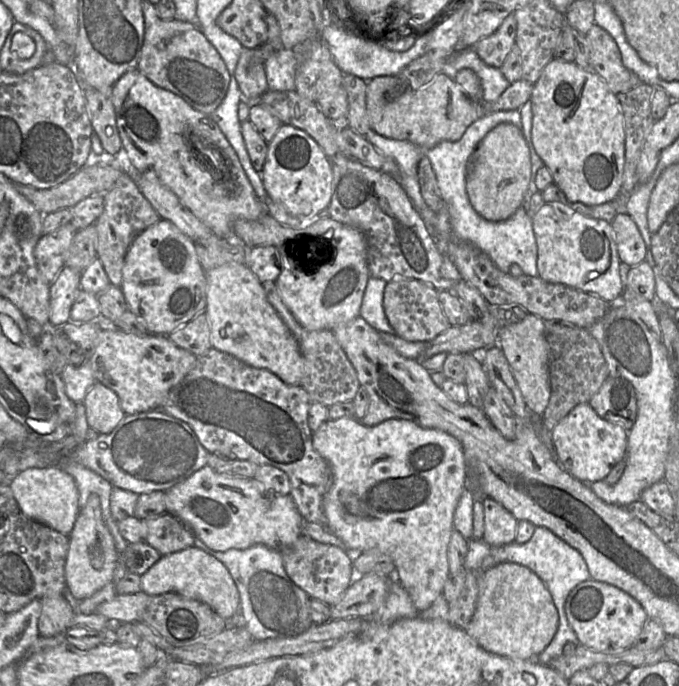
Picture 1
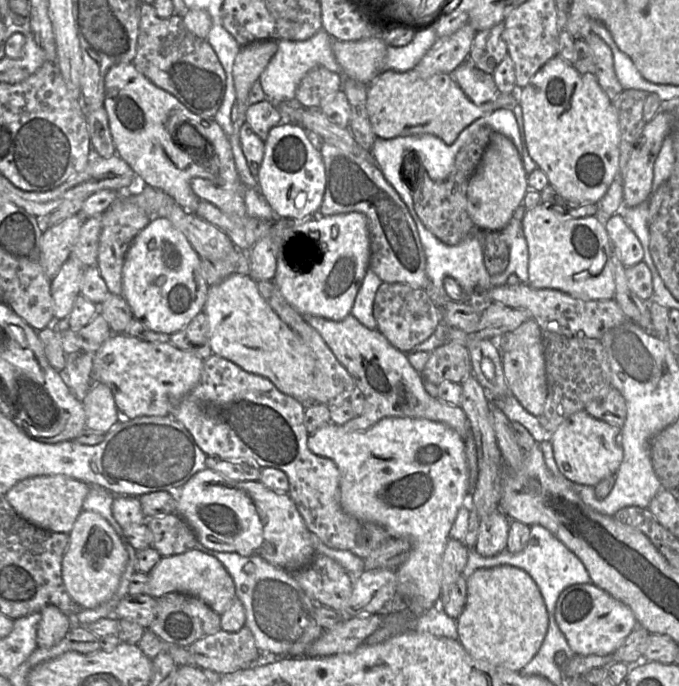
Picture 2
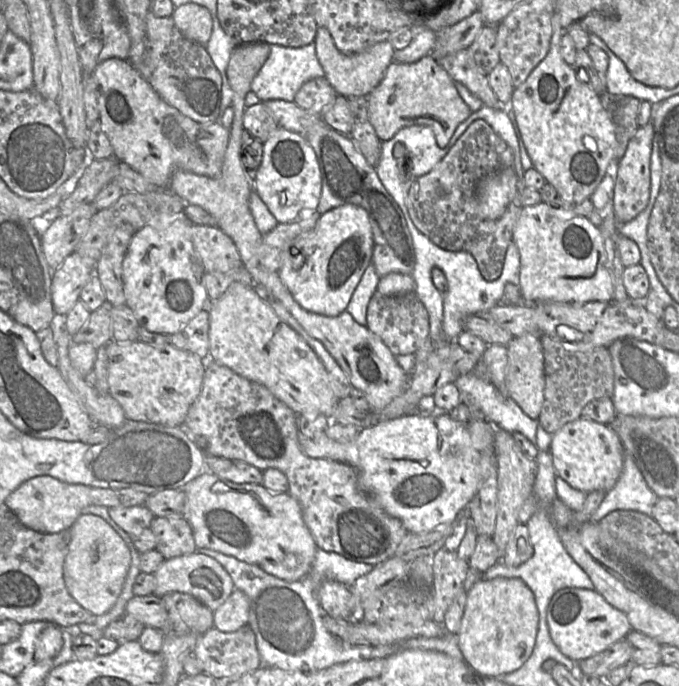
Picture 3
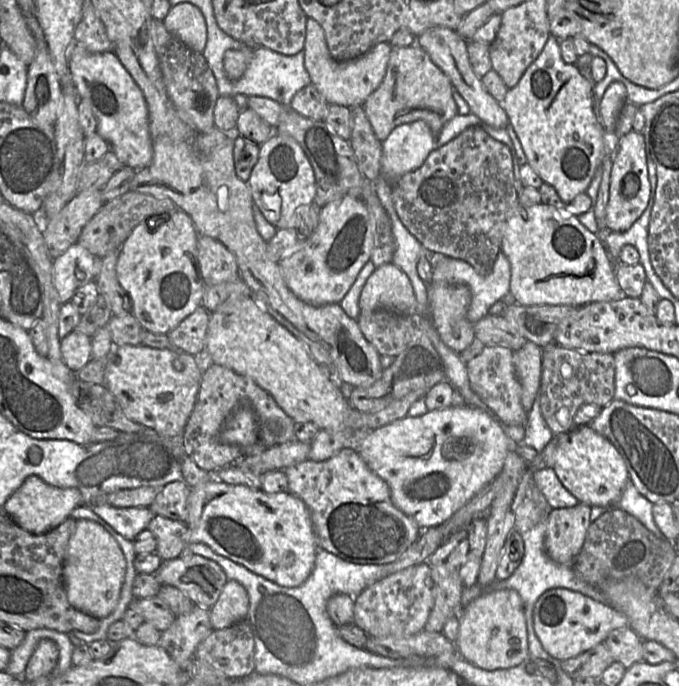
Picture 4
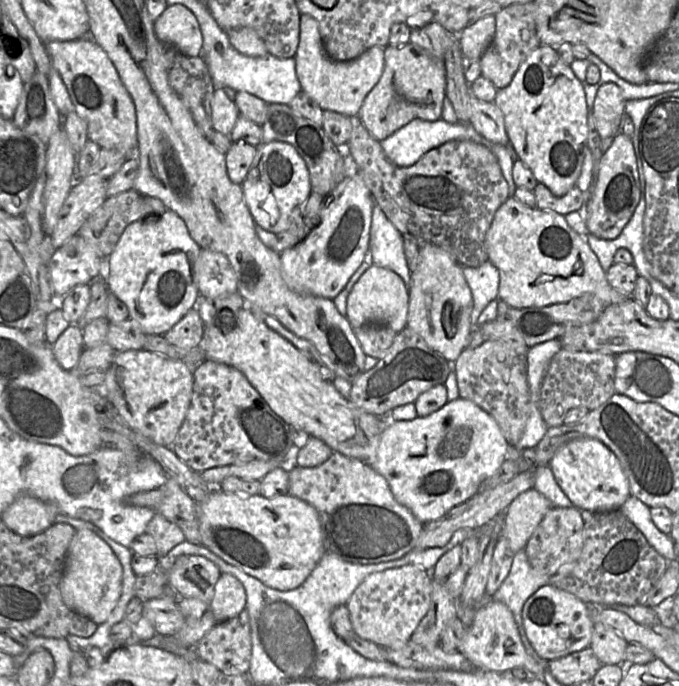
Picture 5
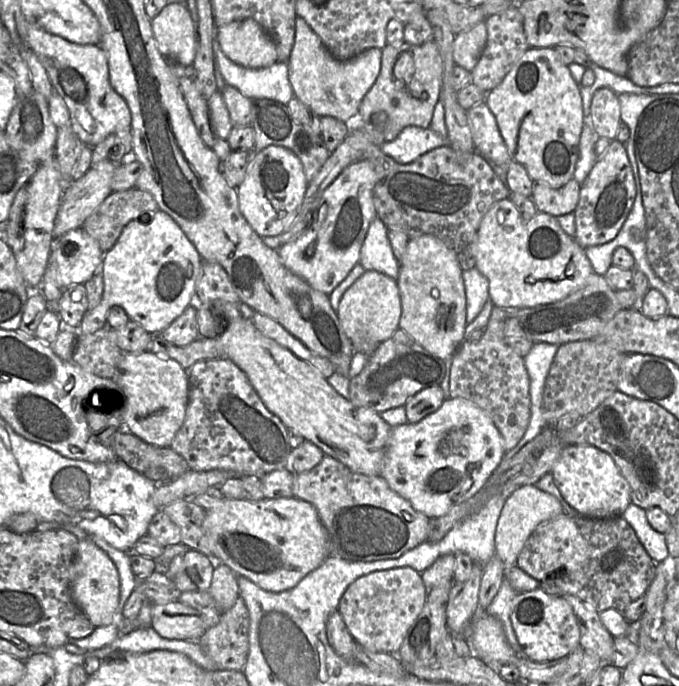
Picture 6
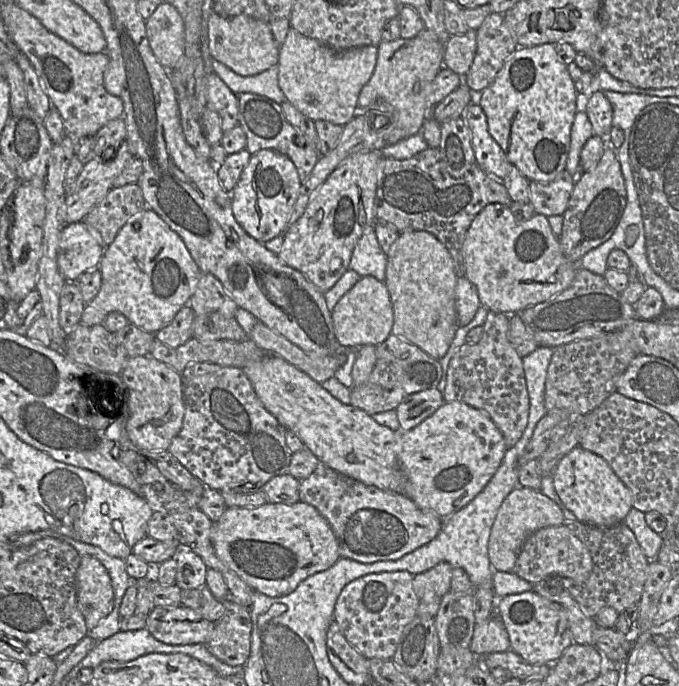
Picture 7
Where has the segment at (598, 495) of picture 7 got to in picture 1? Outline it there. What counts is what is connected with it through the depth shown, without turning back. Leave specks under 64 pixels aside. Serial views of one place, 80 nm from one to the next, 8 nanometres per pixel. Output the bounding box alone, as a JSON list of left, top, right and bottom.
[551,402,627,484]

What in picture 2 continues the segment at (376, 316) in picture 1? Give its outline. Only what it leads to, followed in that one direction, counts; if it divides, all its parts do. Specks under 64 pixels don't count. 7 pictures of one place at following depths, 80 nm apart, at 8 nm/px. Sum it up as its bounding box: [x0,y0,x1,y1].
[351,268,381,329]

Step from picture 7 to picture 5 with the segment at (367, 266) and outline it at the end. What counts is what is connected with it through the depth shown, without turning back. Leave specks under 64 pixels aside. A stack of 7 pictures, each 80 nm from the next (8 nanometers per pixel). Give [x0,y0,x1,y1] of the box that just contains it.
[368,204,411,288]

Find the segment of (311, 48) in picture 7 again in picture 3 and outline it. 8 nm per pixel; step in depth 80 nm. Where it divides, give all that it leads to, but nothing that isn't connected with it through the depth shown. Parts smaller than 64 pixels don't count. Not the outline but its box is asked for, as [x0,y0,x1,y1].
[314,26,394,98]

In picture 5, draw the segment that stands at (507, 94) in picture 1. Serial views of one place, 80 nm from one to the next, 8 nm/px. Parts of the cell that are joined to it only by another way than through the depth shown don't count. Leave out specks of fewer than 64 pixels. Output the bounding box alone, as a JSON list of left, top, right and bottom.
[359,43,446,142]

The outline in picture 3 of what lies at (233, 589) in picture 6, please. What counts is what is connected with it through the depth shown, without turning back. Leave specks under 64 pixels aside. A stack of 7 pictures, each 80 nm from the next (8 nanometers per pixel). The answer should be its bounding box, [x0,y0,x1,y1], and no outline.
[214,589,250,632]

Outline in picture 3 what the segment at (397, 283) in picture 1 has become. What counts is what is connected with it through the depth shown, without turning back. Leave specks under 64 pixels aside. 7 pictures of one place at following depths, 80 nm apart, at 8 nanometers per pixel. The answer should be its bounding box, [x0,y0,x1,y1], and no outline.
[366,292,429,355]

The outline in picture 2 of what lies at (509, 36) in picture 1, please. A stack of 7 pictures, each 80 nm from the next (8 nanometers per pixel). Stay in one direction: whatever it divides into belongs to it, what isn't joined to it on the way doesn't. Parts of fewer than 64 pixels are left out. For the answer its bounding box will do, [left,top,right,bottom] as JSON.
[468,21,508,74]

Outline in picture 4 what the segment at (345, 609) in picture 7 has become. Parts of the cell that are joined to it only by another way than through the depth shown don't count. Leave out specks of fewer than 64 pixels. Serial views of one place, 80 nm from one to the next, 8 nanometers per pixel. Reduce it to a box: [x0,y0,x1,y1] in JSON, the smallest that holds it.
[354,560,433,637]

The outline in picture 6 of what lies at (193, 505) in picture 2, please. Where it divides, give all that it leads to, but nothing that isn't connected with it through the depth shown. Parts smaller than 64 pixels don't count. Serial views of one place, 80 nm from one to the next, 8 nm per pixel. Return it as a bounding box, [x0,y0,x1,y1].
[204,497,329,592]

